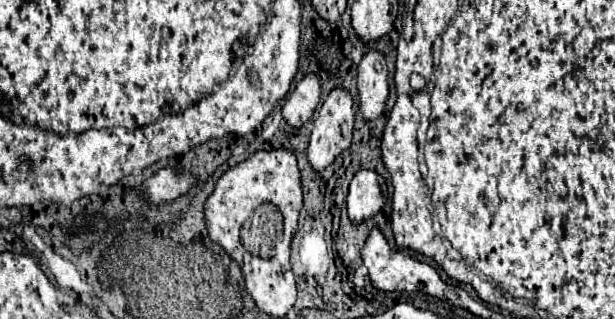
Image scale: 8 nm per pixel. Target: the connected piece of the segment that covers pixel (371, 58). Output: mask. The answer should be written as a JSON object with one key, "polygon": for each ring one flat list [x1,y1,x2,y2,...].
{"polygon":[[368,51,358,65,358,101,360,113,366,121,374,121,382,115,388,97,388,67,378,51]]}

